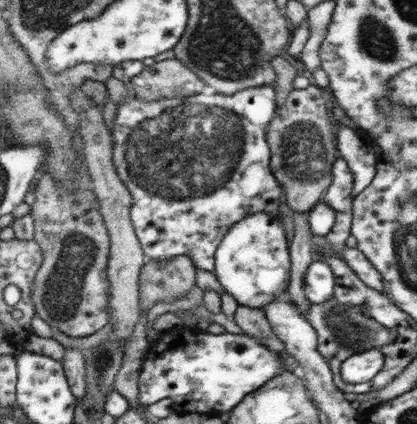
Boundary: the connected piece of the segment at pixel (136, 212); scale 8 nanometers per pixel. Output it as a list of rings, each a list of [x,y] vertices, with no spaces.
[[[125,61],[111,70],[111,76],[128,85],[131,91],[118,103],[114,118],[113,164],[132,196],[132,225],[146,261],[186,255],[198,268],[213,272],[216,248],[232,224],[256,212],[268,212],[272,218],[281,220],[282,187],[272,174],[267,142],[268,124],[277,110],[274,85],[245,88],[230,96],[202,92],[187,98],[146,101],[136,97],[130,86],[132,78],[144,70],[142,61]]]

